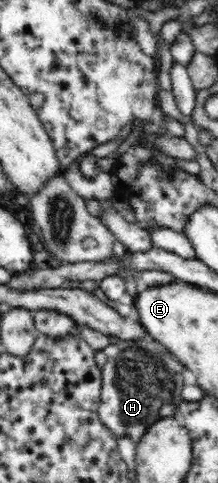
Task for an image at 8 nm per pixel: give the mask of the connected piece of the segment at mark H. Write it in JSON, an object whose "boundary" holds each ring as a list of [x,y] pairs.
{"boundary":[[[149,333],[140,339],[119,339],[103,351],[107,361],[102,368],[99,419],[115,438],[127,435],[137,444],[149,425],[159,418],[175,416],[177,407],[184,401],[181,397],[184,366]]]}

